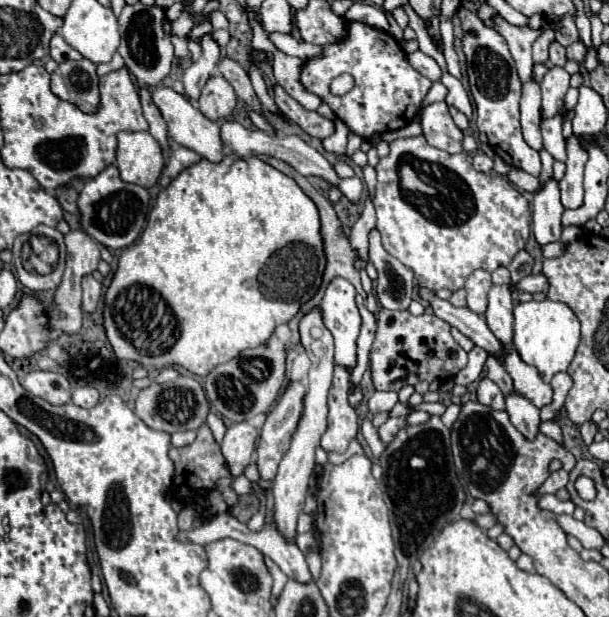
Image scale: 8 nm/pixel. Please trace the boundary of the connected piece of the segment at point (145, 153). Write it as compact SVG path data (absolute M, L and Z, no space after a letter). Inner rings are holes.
M119 132L117 168L123 182L151 188L163 170L161 146L149 132Z

